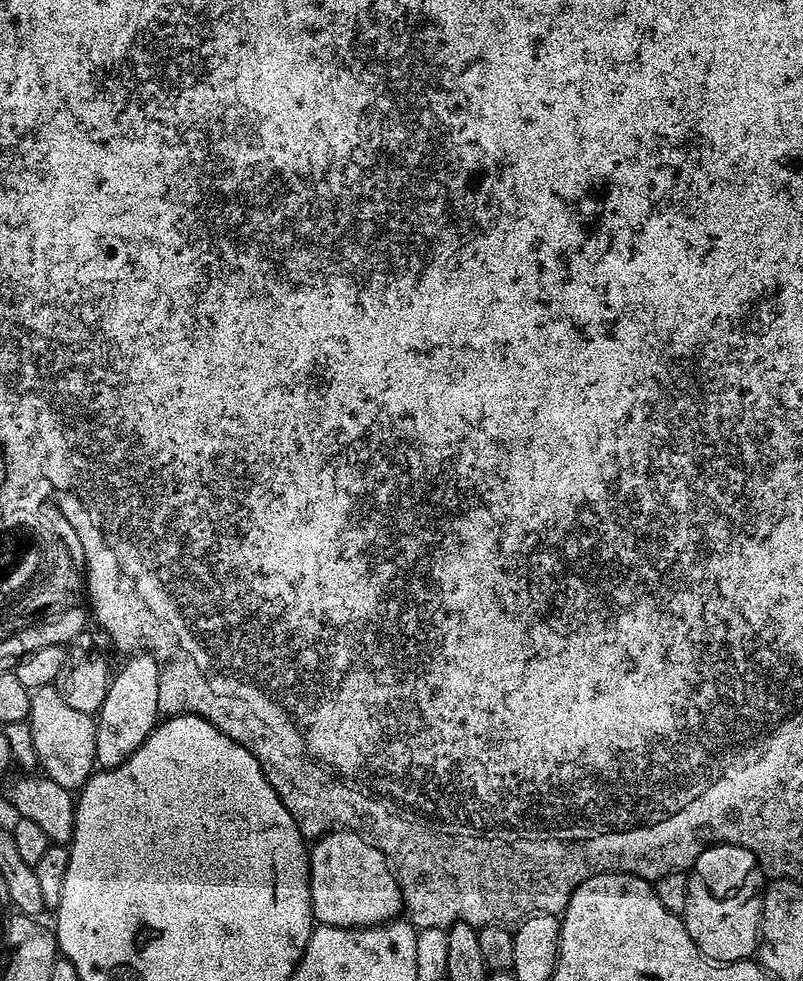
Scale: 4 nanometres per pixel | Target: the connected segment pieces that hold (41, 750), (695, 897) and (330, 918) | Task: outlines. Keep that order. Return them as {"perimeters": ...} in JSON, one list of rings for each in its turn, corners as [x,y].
{"perimeters":[[[[51,684],[32,692],[27,721],[30,738],[34,738],[34,750],[38,754],[38,765],[43,775],[58,786],[79,790],[94,775],[96,763],[96,721],[92,716],[73,710]]],[[[763,871],[752,872],[744,878],[744,884],[738,886],[736,897],[728,901],[712,900],[710,894],[704,890],[704,880],[698,876],[690,876],[687,882],[687,898],[682,915],[687,932],[705,957],[717,963],[732,963],[749,959],[759,945],[761,920],[761,902],[766,877]]],[[[333,830],[319,837],[308,854],[308,889],[312,918],[317,925],[370,928],[401,915],[400,885],[385,856],[358,834]]]]}

